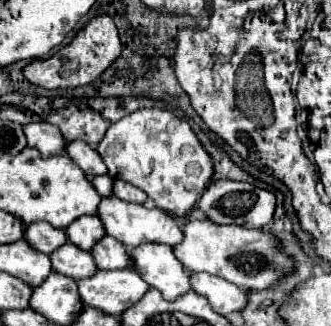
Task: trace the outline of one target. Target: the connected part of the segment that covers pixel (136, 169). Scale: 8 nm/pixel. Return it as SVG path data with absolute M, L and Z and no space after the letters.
M142 108L106 130L96 152L102 156L108 176L144 190L158 208L174 214L194 212L202 190L210 184L212 162L188 122L162 108Z

